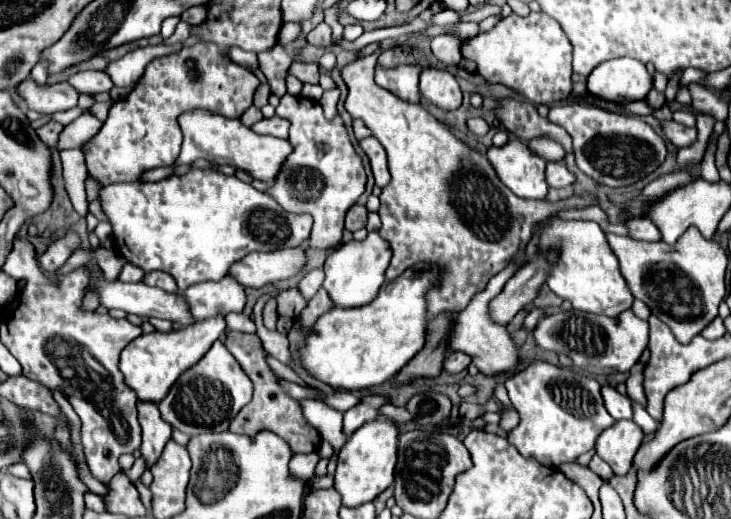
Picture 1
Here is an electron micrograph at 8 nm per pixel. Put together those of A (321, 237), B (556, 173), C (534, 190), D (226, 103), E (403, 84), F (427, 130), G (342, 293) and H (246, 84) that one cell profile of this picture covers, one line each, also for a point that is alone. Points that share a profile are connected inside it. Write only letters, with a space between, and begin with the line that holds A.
A
B
C
D H
E
F
G

